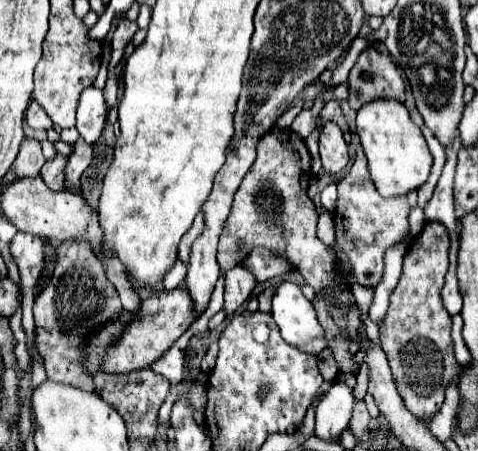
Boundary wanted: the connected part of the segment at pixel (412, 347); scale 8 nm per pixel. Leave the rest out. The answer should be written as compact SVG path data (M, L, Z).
M437 221L425 223L419 237L409 245L405 253L401 279L391 295L389 311L379 327L381 349L389 359L399 395L403 397L405 407L421 421L429 421L433 415L437 415L449 383L459 375L461 369L453 355L451 315L447 313L441 299L445 273L449 269L447 249L447 227Z

